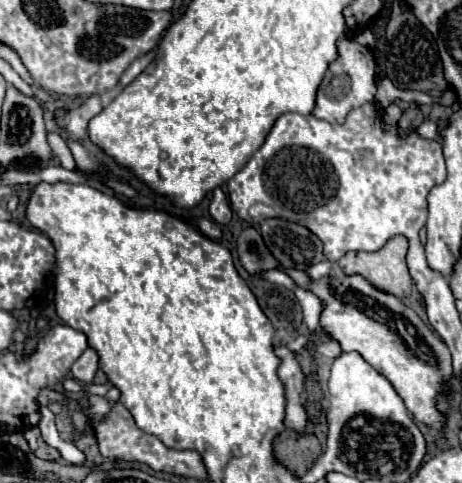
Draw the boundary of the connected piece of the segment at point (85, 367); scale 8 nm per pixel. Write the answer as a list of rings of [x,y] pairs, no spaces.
[[[90,347],[83,352],[71,367],[72,375],[76,377],[76,381],[82,381],[82,383],[92,383],[96,371],[98,371],[98,355]]]

